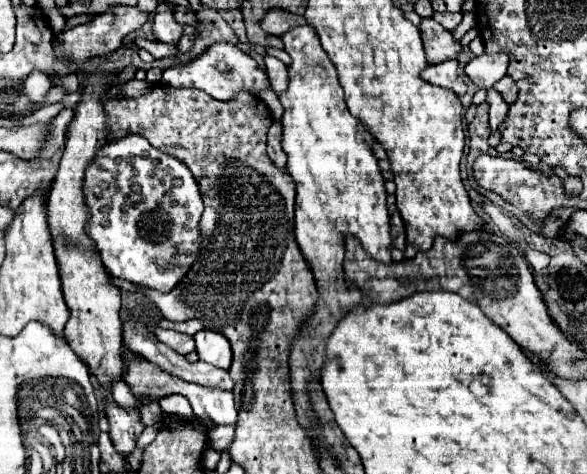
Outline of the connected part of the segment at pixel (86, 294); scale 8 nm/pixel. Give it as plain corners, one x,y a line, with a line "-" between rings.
91,75
89,85
83,89
83,99
77,105
75,119
69,127
65,153
59,165
59,173
55,177
55,183
49,193
49,229
53,235
55,255
57,263
61,267
61,281
63,281
63,293
69,307
69,321
63,331
65,343
85,361
89,371
97,377
97,381
111,389
113,381
123,379
123,339
121,339
121,293
115,285
109,283
109,275
105,267
101,265
101,257
95,251
93,241
85,235
85,223
91,217
89,209
83,201
83,175
85,167
95,157
97,149
107,141
107,115
101,105
101,97
107,95
105,81
107,75

